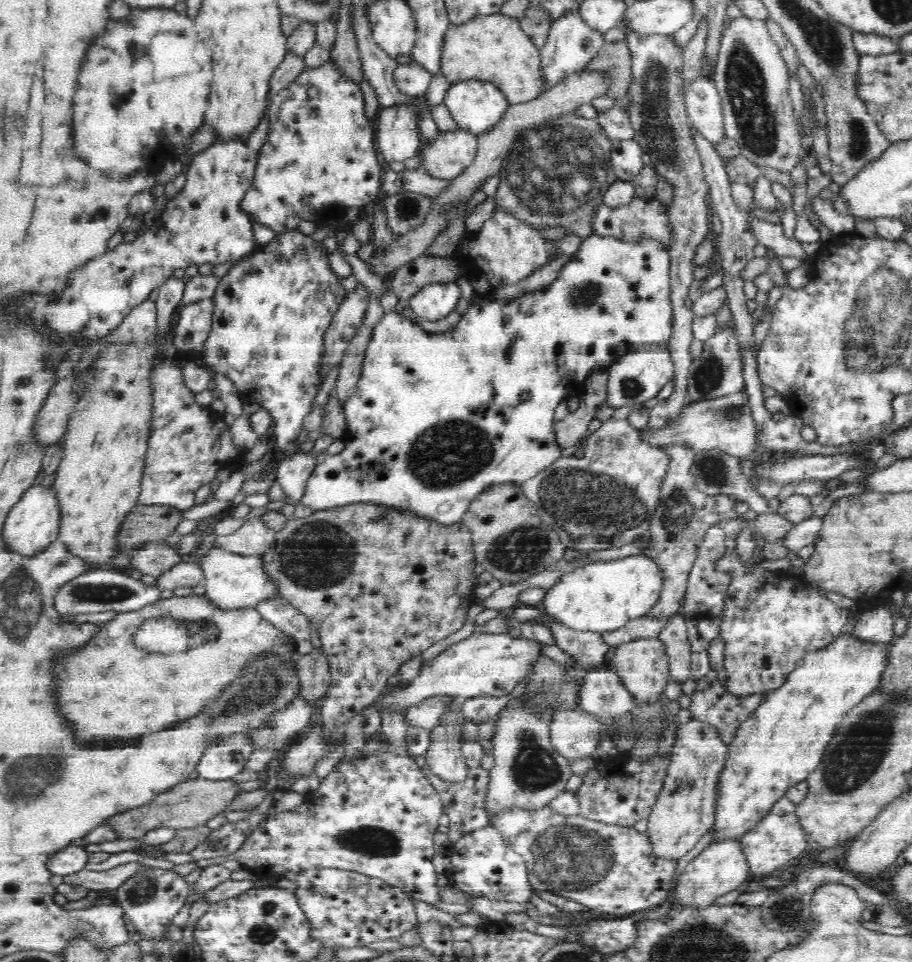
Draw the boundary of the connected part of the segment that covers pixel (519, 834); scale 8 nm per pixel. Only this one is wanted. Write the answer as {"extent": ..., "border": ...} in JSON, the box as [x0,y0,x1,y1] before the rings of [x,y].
{"extent":[492,808,677,917],"border":[[[544,808],[538,814],[516,810],[514,814],[496,820],[492,826],[501,832],[504,842],[524,859],[528,881],[536,894],[551,892],[566,900],[578,902],[588,910],[626,917],[652,907],[665,906],[675,886],[673,872],[677,864],[654,857],[647,833],[639,833],[634,827],[606,825],[580,816],[563,818],[553,814],[550,808]]]}

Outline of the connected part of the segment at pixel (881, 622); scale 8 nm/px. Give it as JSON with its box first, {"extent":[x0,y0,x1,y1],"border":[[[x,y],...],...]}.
{"extent":[852,607,894,646],"border":[[[876,607],[864,612],[855,624],[852,637],[858,643],[886,646],[894,637],[894,623],[887,607]]]}

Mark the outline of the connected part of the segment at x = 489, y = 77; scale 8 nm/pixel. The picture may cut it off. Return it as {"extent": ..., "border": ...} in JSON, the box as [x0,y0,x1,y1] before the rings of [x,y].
{"extent":[441,12,542,104],"border":[[[500,12],[450,24],[444,36],[441,61],[442,76],[451,85],[464,81],[488,81],[495,84],[511,104],[530,102],[542,92],[539,48],[524,32],[520,22]]]}

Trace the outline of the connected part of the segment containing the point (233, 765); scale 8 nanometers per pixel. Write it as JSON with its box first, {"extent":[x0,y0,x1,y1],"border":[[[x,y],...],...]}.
{"extent":[194,732,254,782],"border":[[[246,732],[214,736],[202,754],[194,776],[210,782],[228,781],[243,772],[254,752]]]}

